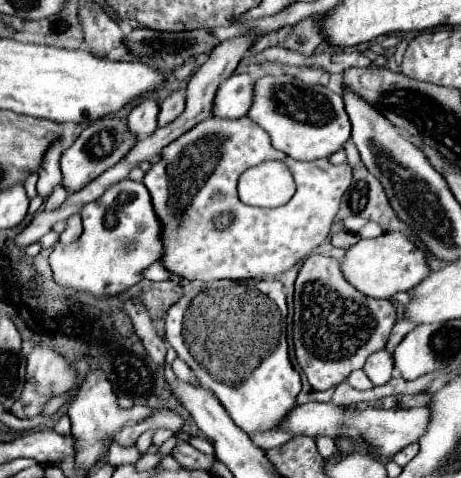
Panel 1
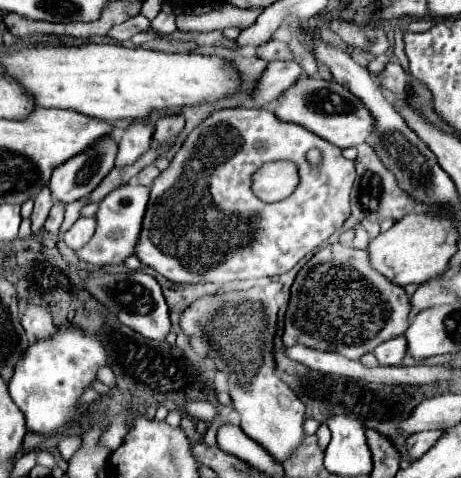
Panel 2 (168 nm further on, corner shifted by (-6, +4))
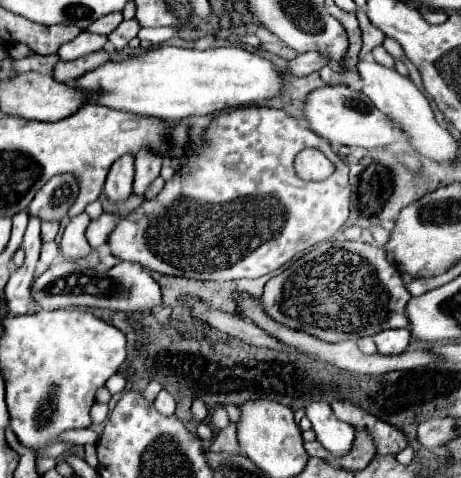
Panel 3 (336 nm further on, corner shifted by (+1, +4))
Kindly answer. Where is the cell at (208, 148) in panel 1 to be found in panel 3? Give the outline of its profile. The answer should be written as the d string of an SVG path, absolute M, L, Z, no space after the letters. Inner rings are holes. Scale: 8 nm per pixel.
M243 106L243 108L235 108L231 112L223 112L217 118L211 120L211 124L205 130L205 142L199 150L199 154L193 156L193 160L199 162L195 166L181 166L175 176L165 182L163 190L151 198L151 200L143 200L143 204L133 210L129 216L125 216L117 228L113 230L113 234L109 236L109 248L113 252L113 256L121 258L121 260L129 260L129 262L139 262L143 268L159 272L159 274L167 274L167 276L183 276L183 278L193 278L193 280L241 280L241 278L261 278L269 272L279 270L285 262L289 262L297 252L303 252L309 246L315 246L323 240L327 240L329 236L333 236L347 220L349 216L349 168L347 164L331 150L331 144L317 136L315 132L311 132L309 128L301 126L301 122L293 116L289 116L285 110L275 110L275 108L265 108L265 106ZM303 148L319 148L335 166L335 172L321 182L305 182L301 180L295 170L293 170L293 158L303 150Z

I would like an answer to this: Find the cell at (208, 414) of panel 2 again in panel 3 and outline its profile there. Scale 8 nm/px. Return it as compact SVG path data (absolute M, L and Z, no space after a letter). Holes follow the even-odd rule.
M223 406L215 408L213 414L211 414L211 426L213 426L213 430L221 430L221 428L225 428L227 424L229 424L229 416L227 416L225 408L223 408Z

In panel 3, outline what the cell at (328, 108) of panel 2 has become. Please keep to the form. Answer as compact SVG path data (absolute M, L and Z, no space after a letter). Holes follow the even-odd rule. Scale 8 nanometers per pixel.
M345 84L337 86L321 86L307 94L303 102L303 124L315 134L327 138L333 146L361 146L361 148L377 148L387 146L399 138L403 138L401 130L393 120L389 120L381 110L373 106L373 102L357 90L351 90Z

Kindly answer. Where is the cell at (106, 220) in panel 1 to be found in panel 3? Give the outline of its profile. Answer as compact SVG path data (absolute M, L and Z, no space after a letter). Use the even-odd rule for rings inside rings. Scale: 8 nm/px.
M103 212L99 218L91 220L89 228L87 228L87 242L91 248L99 248L103 244L107 244L111 232L115 230L117 222L121 220L119 212Z

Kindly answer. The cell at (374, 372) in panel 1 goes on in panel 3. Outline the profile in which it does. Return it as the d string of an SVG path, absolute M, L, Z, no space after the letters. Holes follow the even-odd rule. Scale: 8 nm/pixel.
M407 328L399 330L385 330L373 336L377 344L379 354L403 354L407 350L407 344L411 340L411 334Z

